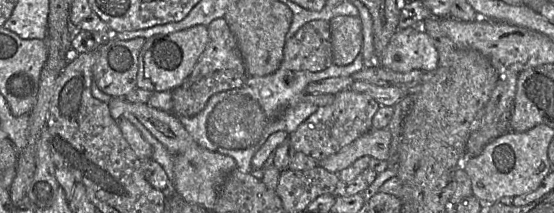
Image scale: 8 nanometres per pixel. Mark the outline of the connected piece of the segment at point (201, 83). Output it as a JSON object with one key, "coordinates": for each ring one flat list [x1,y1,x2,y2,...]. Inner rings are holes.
{"coordinates":[[217,71,195,82,188,79,172,90,172,114,178,117,192,117,199,114,209,99,220,92,242,87,249,74,247,71]]}

